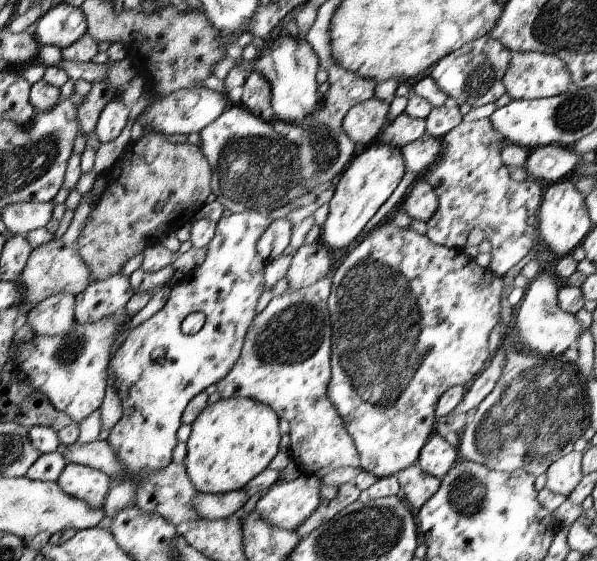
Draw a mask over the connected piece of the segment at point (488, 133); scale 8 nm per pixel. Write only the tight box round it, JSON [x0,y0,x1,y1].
[422,118,542,276]

